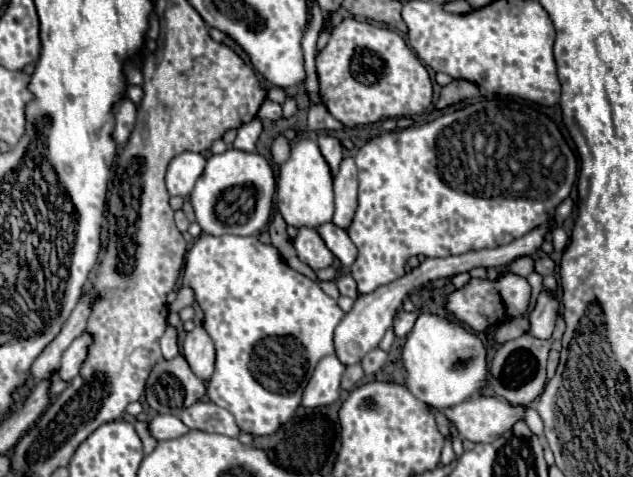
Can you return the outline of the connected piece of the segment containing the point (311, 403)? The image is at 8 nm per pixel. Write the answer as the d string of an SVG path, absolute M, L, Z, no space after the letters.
M335 354L321 358L321 362L313 372L313 378L309 380L303 392L303 406L317 408L339 400L343 372L345 372L345 364Z

